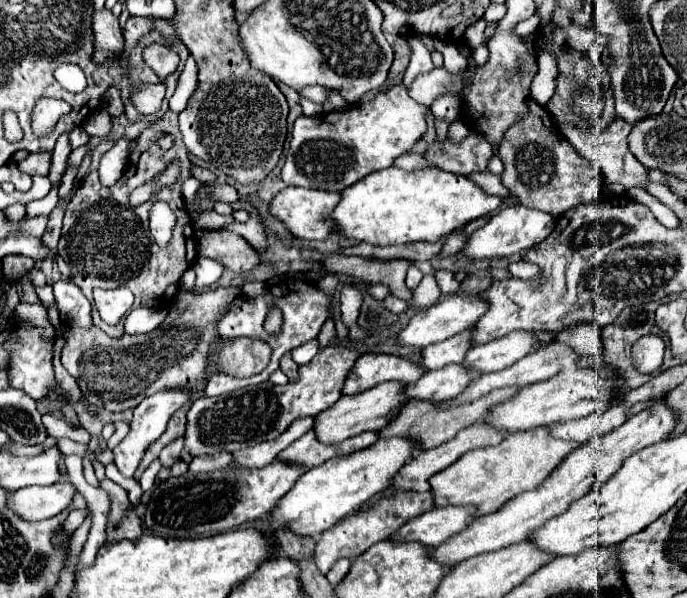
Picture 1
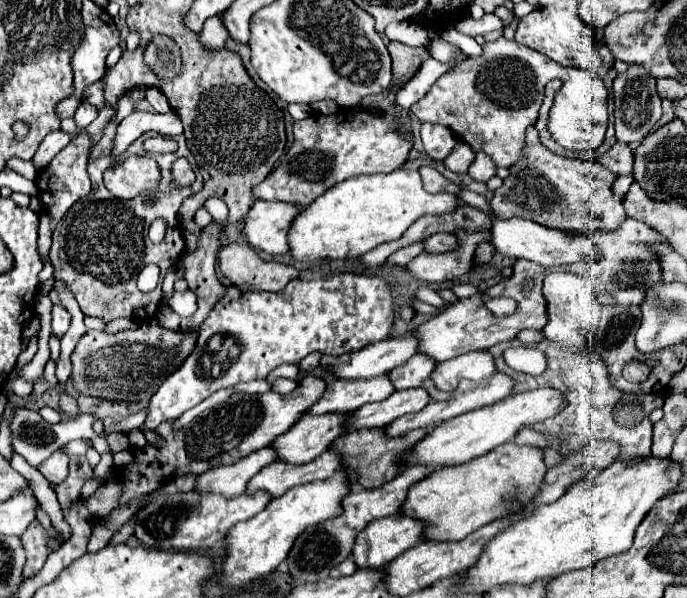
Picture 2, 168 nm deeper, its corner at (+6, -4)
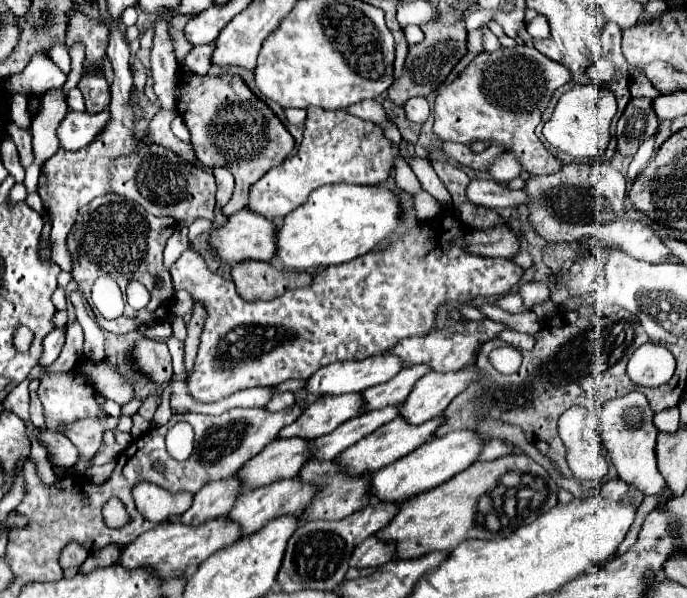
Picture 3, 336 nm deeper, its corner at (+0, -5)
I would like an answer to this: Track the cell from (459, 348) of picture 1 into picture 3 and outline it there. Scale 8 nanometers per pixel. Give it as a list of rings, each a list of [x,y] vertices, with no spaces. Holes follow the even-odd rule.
[[[403,367],[387,383],[369,387],[367,391],[361,393],[363,395],[363,411],[375,411],[375,409],[403,403],[403,399],[407,399],[407,395],[409,395],[411,387],[425,373],[427,373],[427,367]]]

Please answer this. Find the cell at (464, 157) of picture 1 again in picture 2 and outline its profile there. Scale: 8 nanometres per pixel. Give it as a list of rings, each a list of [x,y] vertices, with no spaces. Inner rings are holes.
[[[477,152],[475,160],[469,166],[469,176],[473,180],[477,180],[477,182],[487,182],[491,176],[495,176],[495,164],[493,164],[493,160],[487,154]]]

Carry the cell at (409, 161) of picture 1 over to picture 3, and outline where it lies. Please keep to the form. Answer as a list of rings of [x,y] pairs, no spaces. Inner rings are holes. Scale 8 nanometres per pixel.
[[[473,179],[473,183],[467,187],[467,195],[473,203],[491,209],[531,203],[527,191],[511,191],[509,187],[503,187],[493,179]]]

